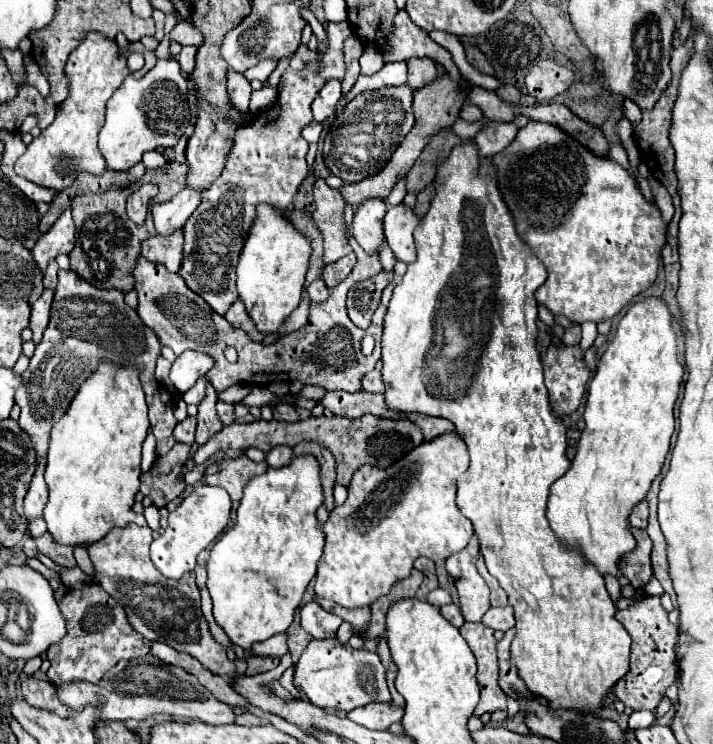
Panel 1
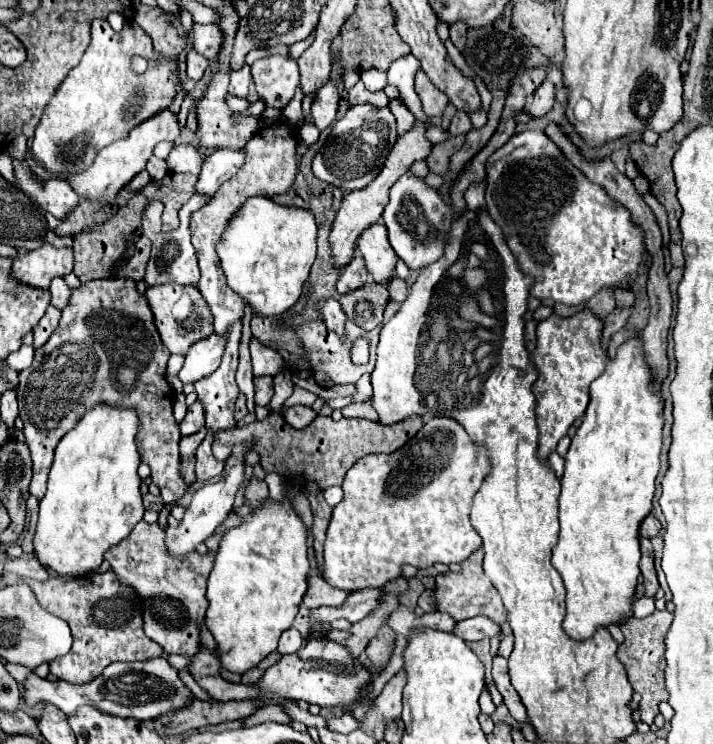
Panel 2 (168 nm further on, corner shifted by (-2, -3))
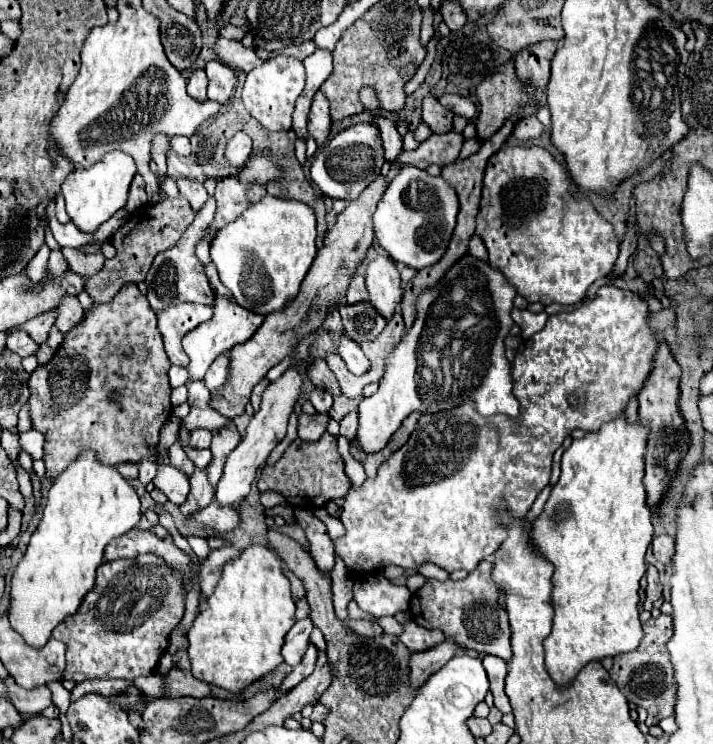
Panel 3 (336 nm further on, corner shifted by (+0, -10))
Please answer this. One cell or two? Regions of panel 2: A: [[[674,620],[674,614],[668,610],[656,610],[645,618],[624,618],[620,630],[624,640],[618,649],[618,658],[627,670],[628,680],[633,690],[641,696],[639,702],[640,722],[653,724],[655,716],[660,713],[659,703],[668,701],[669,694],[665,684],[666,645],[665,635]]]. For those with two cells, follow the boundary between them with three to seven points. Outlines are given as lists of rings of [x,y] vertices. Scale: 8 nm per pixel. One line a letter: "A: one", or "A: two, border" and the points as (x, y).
A: one

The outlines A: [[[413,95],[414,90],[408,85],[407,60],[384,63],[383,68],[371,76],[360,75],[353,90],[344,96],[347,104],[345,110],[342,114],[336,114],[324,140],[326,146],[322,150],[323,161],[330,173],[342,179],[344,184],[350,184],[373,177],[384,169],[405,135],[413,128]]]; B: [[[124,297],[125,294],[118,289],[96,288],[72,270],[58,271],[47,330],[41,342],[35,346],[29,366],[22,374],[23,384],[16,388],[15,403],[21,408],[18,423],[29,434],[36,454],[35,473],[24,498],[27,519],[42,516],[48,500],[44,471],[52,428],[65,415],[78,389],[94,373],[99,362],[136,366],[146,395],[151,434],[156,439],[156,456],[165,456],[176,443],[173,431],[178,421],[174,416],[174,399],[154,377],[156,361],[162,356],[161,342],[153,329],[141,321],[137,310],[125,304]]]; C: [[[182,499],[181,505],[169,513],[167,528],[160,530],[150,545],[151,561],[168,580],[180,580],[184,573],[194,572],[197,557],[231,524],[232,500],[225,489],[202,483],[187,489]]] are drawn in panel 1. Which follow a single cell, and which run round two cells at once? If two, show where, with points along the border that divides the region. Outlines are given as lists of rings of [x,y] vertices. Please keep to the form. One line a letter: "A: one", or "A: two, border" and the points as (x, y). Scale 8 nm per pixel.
A: two, border (407, 84), (363, 89), (346, 102)
B: one
C: one

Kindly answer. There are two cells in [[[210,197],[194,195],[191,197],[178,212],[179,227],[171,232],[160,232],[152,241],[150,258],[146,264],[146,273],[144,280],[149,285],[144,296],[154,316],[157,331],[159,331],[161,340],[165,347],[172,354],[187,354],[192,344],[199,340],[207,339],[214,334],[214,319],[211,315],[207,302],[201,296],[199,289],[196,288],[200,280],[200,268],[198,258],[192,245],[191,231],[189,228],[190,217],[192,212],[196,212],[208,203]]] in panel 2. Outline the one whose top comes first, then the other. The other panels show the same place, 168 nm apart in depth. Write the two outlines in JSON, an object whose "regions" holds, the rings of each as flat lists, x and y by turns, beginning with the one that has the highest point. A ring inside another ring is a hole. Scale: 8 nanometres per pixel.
{"regions":[[[194,195,178,212,179,227,171,232,160,232,152,241,150,258,146,264,144,280,148,285,156,284,181,284,196,286,200,280,198,258,192,245,191,231,189,228,192,212,196,212,208,203,210,197]],[[163,283,149,285,144,294,154,316,157,331,172,354,187,354,192,344,214,334,214,319,199,289,193,285]]]}

